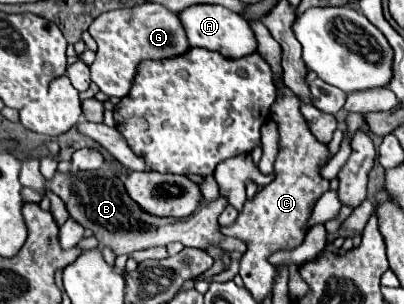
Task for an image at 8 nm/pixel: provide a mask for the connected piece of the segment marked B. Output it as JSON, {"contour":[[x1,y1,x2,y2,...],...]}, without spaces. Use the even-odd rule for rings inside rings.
{"contour":[[107,166,95,170,95,172,81,172,81,174,61,174,57,172,51,182,47,182,47,188,53,190,67,206,69,214,81,222,85,228,93,232,93,236,103,244,109,246,117,256,119,254,131,254,135,250,145,250,151,246,167,246,169,242,181,242,185,246,195,248,209,248,213,244,221,246,225,252,245,252,245,242,237,238,229,238,221,234,219,228,219,214,227,206,227,200,221,196,215,202,201,202,201,206,187,218,161,218,145,212,133,198,127,194,123,180,115,176,113,170]]}

